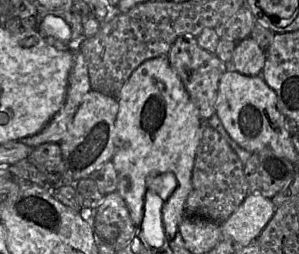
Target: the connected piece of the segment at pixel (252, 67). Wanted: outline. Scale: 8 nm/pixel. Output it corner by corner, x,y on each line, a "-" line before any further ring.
249,36
236,43
227,69
233,68
246,76
261,76
265,61
265,51

